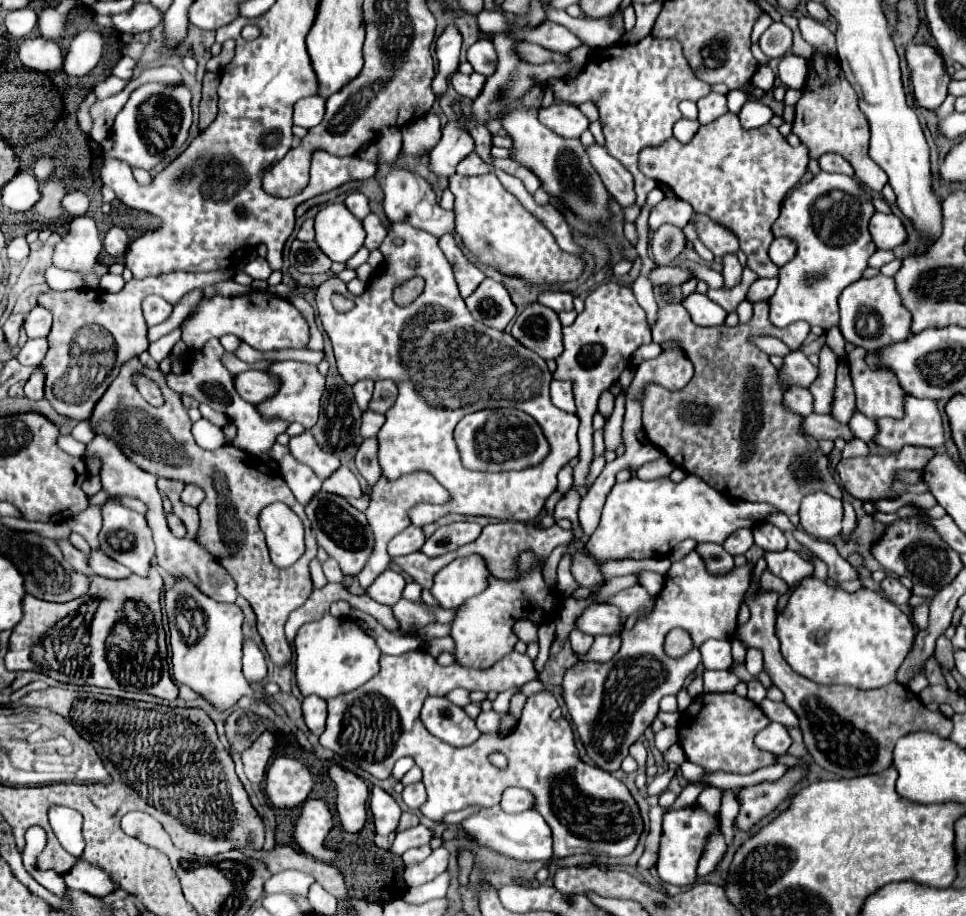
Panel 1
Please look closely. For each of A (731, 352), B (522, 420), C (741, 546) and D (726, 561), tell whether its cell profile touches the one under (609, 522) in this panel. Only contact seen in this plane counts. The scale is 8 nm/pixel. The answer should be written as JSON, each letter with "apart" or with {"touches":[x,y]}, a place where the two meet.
{"A":{"touches":[709,485]},"B":"apart","C":{"touches":[734,532]},"D":{"touches":[710,541]}}

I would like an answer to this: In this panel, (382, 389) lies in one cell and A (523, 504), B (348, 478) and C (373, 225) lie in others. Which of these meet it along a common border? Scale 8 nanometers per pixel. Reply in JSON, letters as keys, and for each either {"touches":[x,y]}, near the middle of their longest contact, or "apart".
{"A":{"touches":[397,389]},"B":"apart","C":"apart"}

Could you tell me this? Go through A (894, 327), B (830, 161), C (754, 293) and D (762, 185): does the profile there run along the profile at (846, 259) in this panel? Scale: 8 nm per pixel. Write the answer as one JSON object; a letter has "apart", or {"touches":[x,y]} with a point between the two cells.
{"A":{"touches":[839,296]},"B":{"touches":[838,172]},"C":{"touches":[776,288]},"D":{"touches":[780,207]}}

